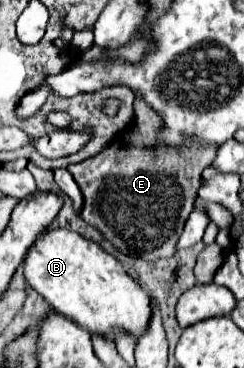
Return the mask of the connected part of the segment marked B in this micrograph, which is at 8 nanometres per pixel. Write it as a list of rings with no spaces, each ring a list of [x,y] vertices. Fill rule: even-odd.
[[[50,230],[38,236],[24,260],[28,284],[66,318],[74,320],[90,334],[102,336],[116,344],[116,334],[124,332],[136,342],[148,332],[152,318],[150,294],[126,272],[126,268],[92,240],[72,230]]]

